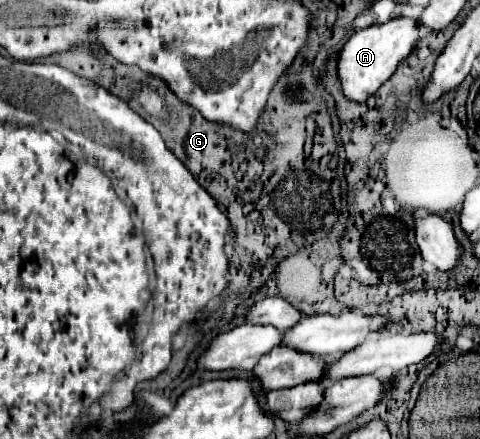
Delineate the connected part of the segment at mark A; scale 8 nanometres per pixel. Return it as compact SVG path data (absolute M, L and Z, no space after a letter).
M394 17L382 25L370 25L356 31L340 51L338 59L338 75L344 95L352 101L362 103L372 93L376 93L376 89L394 75L400 61L404 61L416 49L422 37L420 31L422 29L418 19L412 17Z

